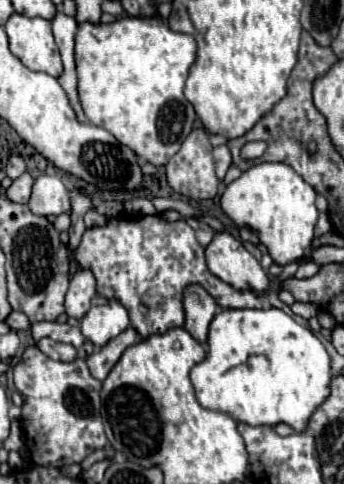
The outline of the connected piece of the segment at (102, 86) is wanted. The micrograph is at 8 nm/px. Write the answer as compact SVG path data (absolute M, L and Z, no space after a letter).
M124 16L112 24L80 24L76 32L76 70L78 94L84 114L90 124L100 126L128 146L136 156L154 166L164 166L182 146L184 138L194 128L194 108L184 98L184 82L190 66L196 62L196 40L188 34L178 34L168 28L160 16L132 18Z

